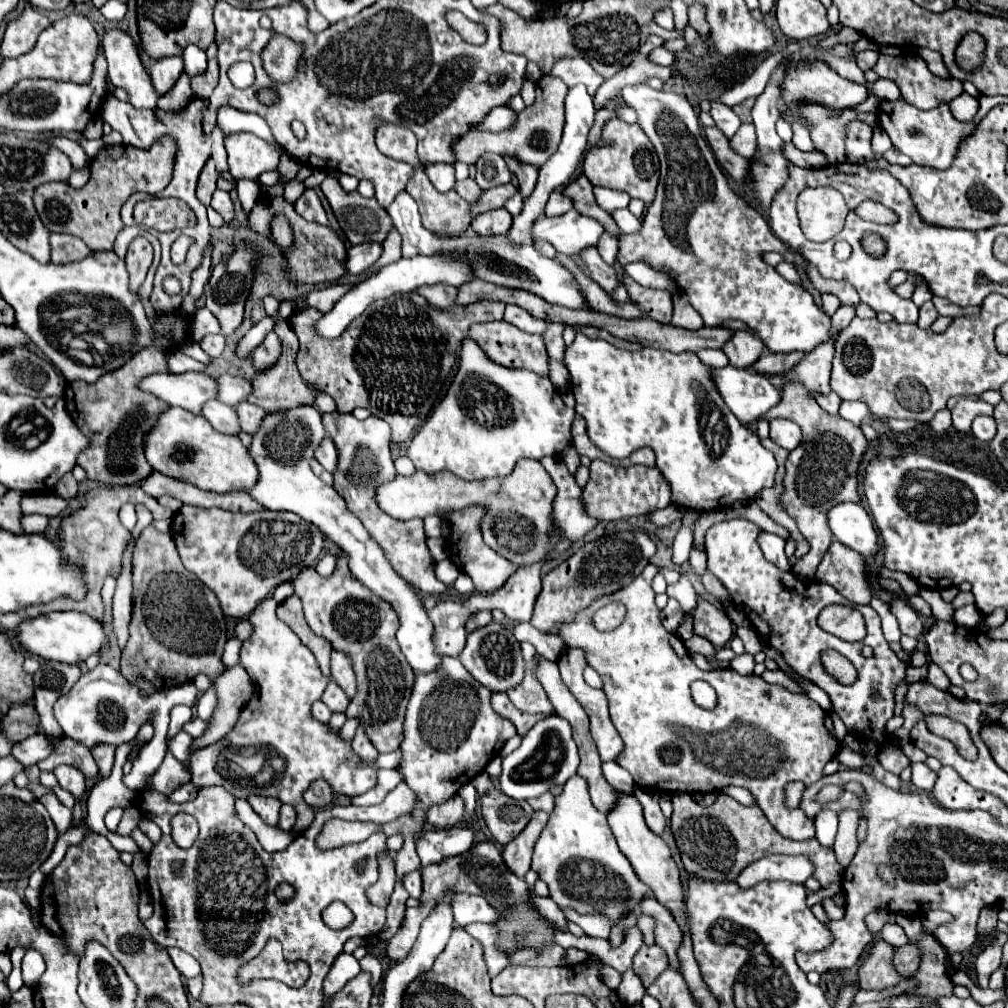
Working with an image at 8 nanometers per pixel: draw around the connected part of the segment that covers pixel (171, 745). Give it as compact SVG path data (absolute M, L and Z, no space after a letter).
M184 731L176 733L170 741L168 741L168 751L182 763L188 763L188 747L190 747L190 741L192 737Z

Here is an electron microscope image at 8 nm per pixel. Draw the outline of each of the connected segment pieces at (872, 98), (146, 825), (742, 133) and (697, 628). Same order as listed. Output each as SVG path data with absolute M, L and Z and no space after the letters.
M868 87L868 98L862 102L861 104L852 107L854 110L858 112L877 112L878 106L880 105L880 101L878 98L871 92L870 88Z
M142 819L140 821L140 825L138 825L146 835L148 835L148 839L156 845L158 841L160 841L160 837L162 837L162 833L160 833L160 829L158 829L158 825L154 825L152 821L148 821L148 819Z
M742 124L738 131L735 133L734 137L730 139L730 147L740 153L742 157L754 157L750 155L752 147L754 147L754 153L756 153L756 131L754 125Z
M700 597L698 607L694 611L694 633L706 637L716 649L720 649L730 641L734 629L732 621L726 617L724 611L720 611L718 607Z

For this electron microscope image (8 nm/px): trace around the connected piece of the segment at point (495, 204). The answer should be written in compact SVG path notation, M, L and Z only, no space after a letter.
M506 183L506 185L500 185L500 187L488 189L488 191L482 193L480 201L478 201L476 205L472 205L472 215L490 211L490 209L498 209L498 207L502 207L512 195L516 195L516 193L518 193L518 189L516 189L516 187L512 189L512 183Z

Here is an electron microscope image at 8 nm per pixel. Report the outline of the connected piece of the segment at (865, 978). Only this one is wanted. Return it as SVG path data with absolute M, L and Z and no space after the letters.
M878 941L874 945L872 953L866 957L858 971L862 989L886 989L902 981L892 965L892 955L892 945L888 945L886 941Z

